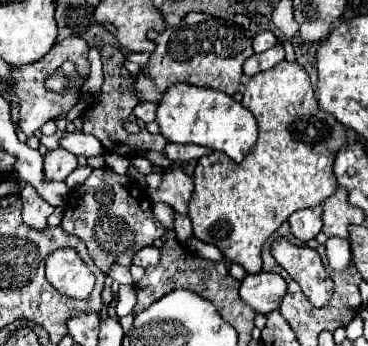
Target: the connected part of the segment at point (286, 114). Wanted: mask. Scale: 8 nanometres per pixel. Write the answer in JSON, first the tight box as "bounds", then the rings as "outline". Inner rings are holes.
{"bounds":[187,61,347,273],"outline":[[[281,61],[273,69],[253,75],[243,85],[241,103],[255,115],[259,123],[259,139],[249,151],[245,161],[235,163],[221,151],[213,151],[201,157],[195,165],[195,191],[187,215],[193,223],[193,235],[203,243],[215,245],[223,257],[231,263],[239,263],[247,273],[261,271],[261,247],[271,237],[281,223],[289,219],[291,213],[307,207],[321,205],[337,189],[337,179],[333,175],[335,153],[347,145],[345,127],[329,113],[317,107],[317,99],[305,69],[297,63]]]}

